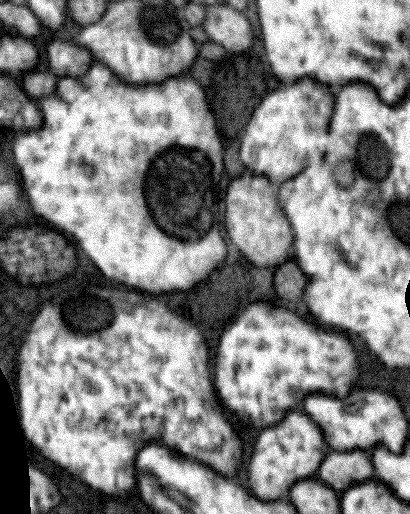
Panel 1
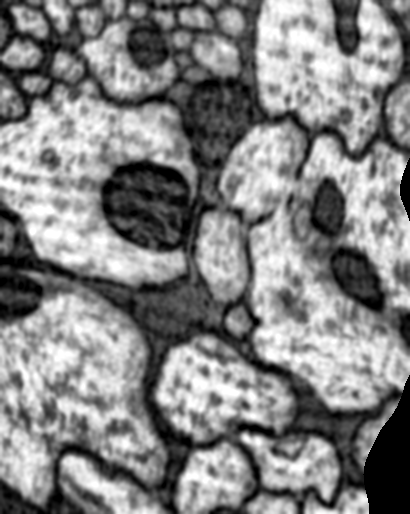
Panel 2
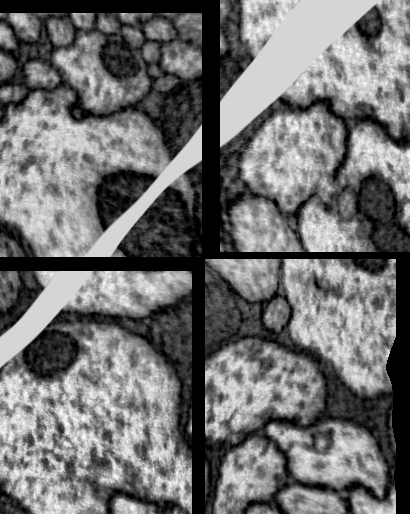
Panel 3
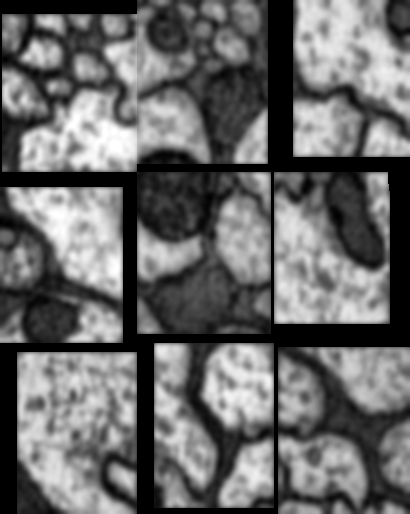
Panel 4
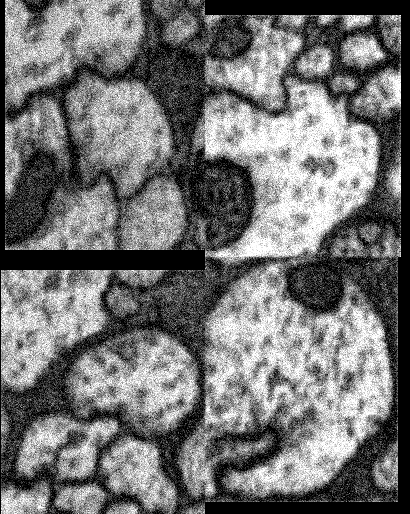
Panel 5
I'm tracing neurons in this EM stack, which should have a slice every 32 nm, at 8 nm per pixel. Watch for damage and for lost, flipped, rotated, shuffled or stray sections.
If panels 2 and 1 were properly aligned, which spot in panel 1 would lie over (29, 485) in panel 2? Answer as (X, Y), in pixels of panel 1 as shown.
(111, 482)

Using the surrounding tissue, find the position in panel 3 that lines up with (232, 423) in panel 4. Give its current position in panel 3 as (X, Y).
(220, 435)

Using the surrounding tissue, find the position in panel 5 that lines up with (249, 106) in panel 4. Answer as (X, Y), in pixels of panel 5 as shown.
(158, 86)

